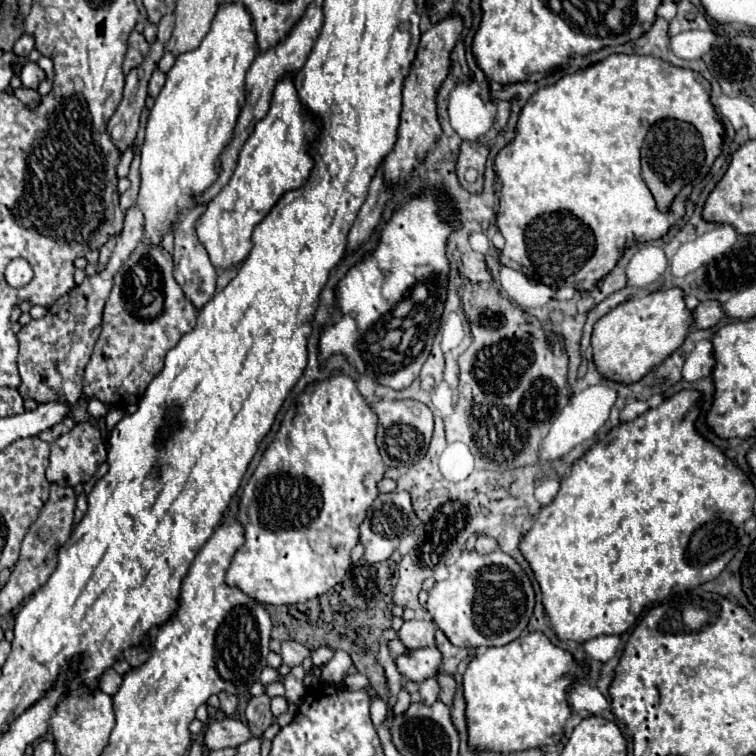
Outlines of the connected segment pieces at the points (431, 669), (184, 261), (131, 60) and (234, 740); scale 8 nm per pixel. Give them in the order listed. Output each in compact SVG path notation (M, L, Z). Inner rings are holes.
M430 646L430 648L408 650L406 654L396 656L394 662L396 662L398 672L406 680L414 680L420 684L420 680L426 680L428 676L436 676L442 664L442 654L436 646Z
M206 204L194 206L182 216L182 220L174 228L174 276L176 276L176 282L184 288L186 296L192 300L194 308L198 310L214 296L216 276L218 276L214 266L210 264L208 252L204 250L204 246L198 242L198 236L196 236L196 222L204 214L204 210L206 210Z
M132 32L130 34L130 42L128 42L128 52L124 56L124 74L128 74L132 68L140 66L144 62L144 58L150 52L150 44L146 42L146 38L140 32Z
M222 718L208 724L204 730L204 746L208 750L220 750L220 748L238 748L246 740L250 740L250 728L236 720L236 718Z

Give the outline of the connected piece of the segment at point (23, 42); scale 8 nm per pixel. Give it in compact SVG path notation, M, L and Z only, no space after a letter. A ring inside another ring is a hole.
M24 34L24 36L14 44L12 52L14 52L16 56L20 56L20 58L28 58L28 54L32 52L32 48L34 48L34 40L32 40L32 36Z

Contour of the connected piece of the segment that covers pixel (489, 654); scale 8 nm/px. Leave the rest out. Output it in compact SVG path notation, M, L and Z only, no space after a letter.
M528 632L522 634L520 638L516 638L514 642L500 646L500 648L486 648L480 656L474 656L464 672L464 700L466 700L466 726L468 726L468 748L474 752L522 752L528 748L546 748L550 744L556 744L562 734L564 734L564 726L568 716L572 714L572 708L568 704L568 688L574 682L576 676L582 676L584 670L576 664L576 660L572 658L570 652L554 646L542 632Z

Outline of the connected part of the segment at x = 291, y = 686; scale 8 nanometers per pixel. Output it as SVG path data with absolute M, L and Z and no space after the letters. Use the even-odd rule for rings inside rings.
M294 666L290 668L290 672L284 676L284 688L286 688L286 700L298 704L302 694L304 694L304 686L302 686L302 678L304 678L304 668L302 666Z

